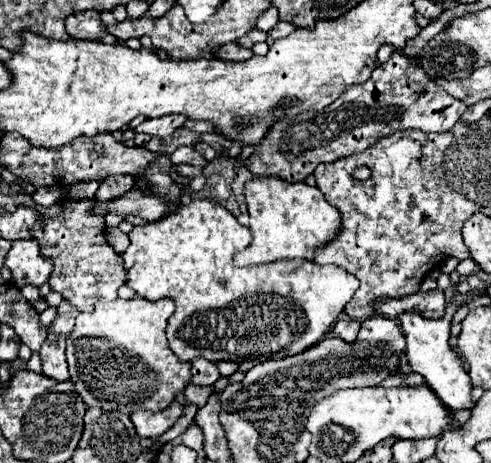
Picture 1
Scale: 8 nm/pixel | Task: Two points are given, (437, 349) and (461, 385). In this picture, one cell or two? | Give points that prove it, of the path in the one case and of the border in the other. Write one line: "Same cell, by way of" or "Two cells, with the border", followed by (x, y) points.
Same cell, by way of (441, 379), (456, 387)

